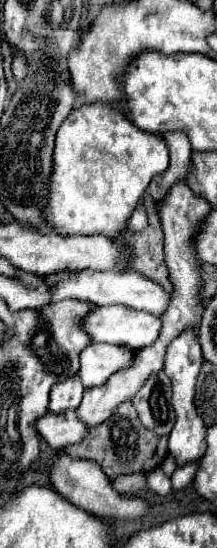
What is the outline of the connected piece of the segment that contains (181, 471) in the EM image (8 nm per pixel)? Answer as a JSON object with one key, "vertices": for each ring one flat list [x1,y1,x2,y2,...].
{"vertices":[[196,461,196,463,186,463,186,465,178,467,178,469,174,471,174,475,172,475,172,487,174,487,174,489,184,489,186,485,192,483,196,471,198,471,198,461]]}

